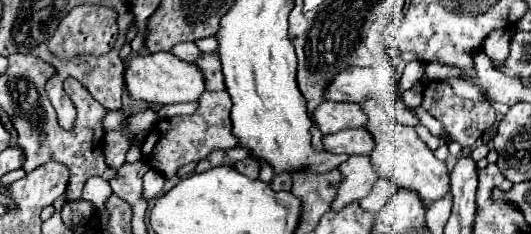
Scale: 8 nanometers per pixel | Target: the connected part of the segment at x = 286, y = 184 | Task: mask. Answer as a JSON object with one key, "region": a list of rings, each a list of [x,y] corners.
{"region":[[[280,172],[280,174],[274,174],[274,178],[272,178],[272,190],[290,190],[290,186],[292,186],[292,180],[290,180],[290,174],[288,172]]]}

